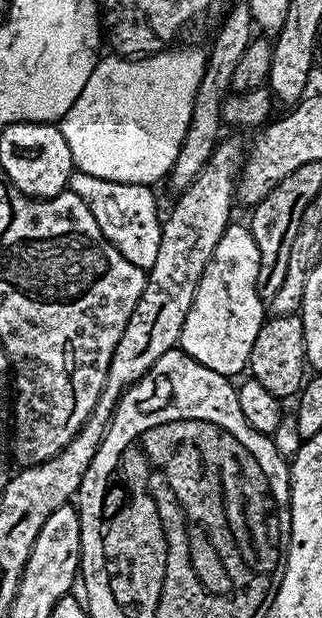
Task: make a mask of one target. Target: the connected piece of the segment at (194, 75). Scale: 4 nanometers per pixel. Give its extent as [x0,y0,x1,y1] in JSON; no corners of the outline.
[61,46,208,186]

